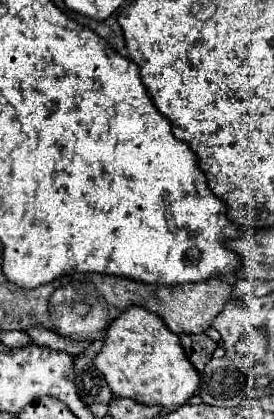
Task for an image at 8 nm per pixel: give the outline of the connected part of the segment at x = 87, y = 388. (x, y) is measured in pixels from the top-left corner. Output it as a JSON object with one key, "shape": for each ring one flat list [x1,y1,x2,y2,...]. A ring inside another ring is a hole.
{"shape":[[93,341,79,357,75,357,75,385,83,403,109,403,111,389,105,377,95,369,93,357,103,347,103,341]]}

